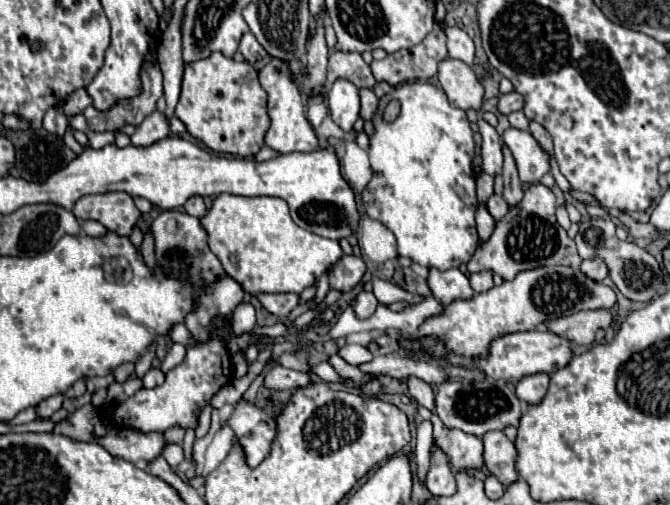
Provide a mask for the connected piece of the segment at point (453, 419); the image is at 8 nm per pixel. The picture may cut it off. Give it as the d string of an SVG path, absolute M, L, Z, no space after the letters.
M468 379L462 381L446 381L438 385L436 397L436 415L442 419L446 429L460 429L464 433L482 437L484 433L492 429L504 429L506 425L518 425L522 415L522 403L516 397L516 393L508 387L506 381L494 381L492 387L478 387Z

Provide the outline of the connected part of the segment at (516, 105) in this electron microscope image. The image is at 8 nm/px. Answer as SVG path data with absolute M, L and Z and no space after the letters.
M512 91L508 95L500 95L500 99L498 99L498 111L502 115L510 115L512 111L520 111L522 105L524 105L524 101L516 91Z

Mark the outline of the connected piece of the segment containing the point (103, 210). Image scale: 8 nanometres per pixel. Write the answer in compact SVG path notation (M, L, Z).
M104 193L104 195L84 195L74 205L74 215L82 221L98 221L108 231L130 237L134 225L140 219L140 211L128 193Z

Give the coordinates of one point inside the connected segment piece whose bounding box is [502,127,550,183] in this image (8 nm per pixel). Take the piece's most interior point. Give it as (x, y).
(532, 162)

